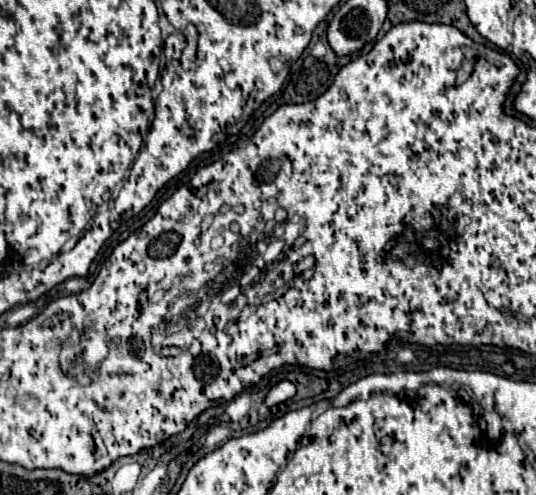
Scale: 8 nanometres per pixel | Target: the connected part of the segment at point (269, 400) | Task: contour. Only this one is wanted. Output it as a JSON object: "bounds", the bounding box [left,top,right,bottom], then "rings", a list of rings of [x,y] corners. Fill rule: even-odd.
{"bounds":[264,379,296,407],"rings":[[[284,379],[284,381],[276,383],[276,385],[274,385],[274,387],[272,387],[272,389],[266,393],[266,397],[264,397],[264,403],[266,403],[268,407],[272,407],[272,405],[284,403],[286,399],[294,397],[294,393],[296,393],[296,385],[294,385],[292,381]]]}

